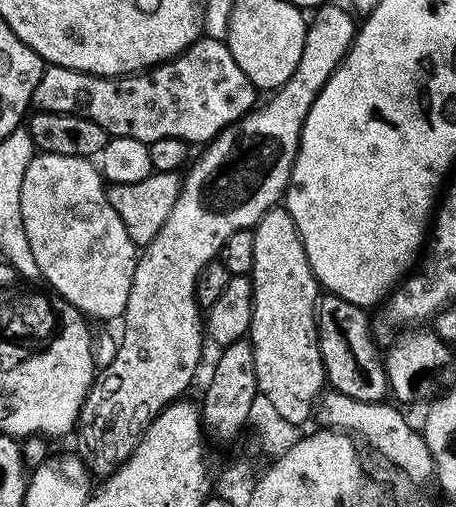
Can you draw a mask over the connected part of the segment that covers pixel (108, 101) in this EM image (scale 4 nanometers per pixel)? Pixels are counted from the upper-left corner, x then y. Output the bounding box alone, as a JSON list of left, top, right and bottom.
[31,37,256,145]

